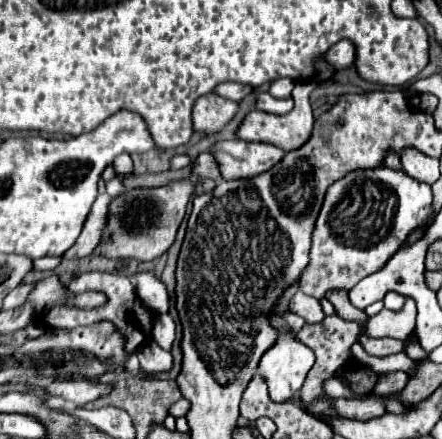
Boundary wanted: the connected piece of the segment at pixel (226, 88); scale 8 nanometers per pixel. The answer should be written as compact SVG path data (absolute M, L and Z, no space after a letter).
M220 83L214 93L220 95L220 97L226 97L226 99L232 99L232 101L240 101L244 99L248 93L250 93L252 87L248 85L240 85L240 83Z

